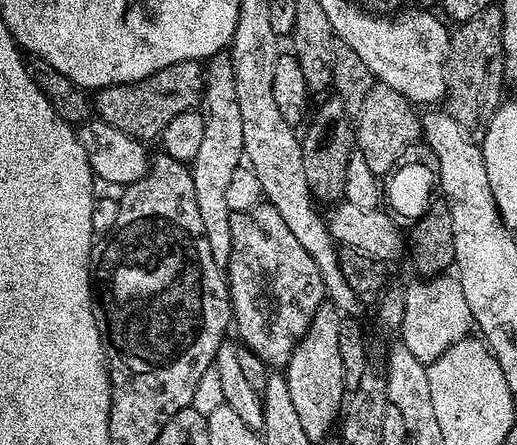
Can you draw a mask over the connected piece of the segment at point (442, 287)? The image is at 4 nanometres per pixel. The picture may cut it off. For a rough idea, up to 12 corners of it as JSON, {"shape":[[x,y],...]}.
{"shape":[[418,279],[404,292],[401,344],[431,363],[474,322],[461,281]]}

